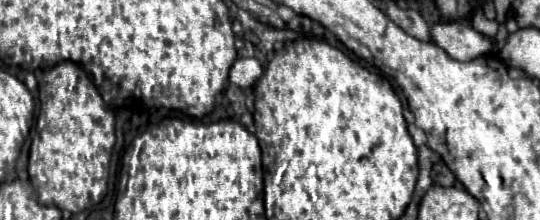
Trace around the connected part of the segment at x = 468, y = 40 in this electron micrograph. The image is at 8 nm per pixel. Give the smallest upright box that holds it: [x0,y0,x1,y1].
[430,22,492,62]

